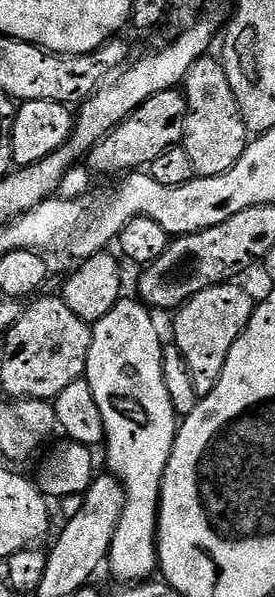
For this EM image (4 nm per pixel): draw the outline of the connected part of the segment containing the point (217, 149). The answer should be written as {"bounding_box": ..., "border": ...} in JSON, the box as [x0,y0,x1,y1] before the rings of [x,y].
{"bounding_box":[183,56,251,178],"border":[[[213,56],[200,58],[185,77],[183,90],[187,95],[183,145],[187,156],[191,156],[191,165],[195,168],[197,177],[210,178],[226,174],[235,168],[235,164],[239,164],[239,156],[243,156],[251,135],[241,119],[235,92],[231,92],[231,84],[227,81],[225,65]]]}

